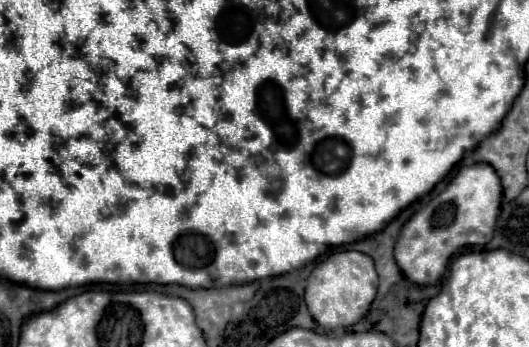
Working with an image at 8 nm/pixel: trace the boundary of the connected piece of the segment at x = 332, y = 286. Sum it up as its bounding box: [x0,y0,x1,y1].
[306,250,378,330]

